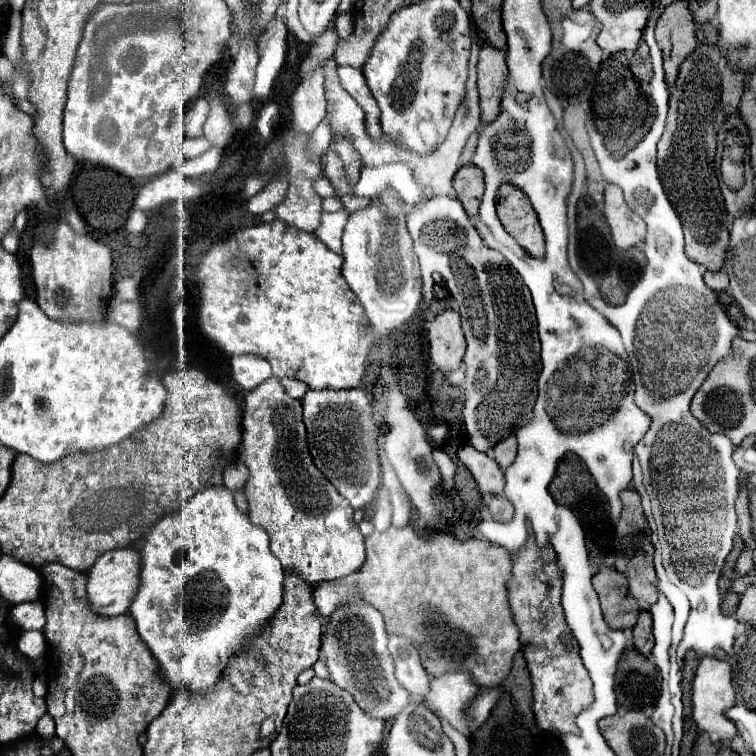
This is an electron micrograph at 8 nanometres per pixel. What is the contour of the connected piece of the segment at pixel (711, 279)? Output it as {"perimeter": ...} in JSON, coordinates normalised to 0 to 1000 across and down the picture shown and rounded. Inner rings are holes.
{"perimeter":[[[954,356],[948,361],[940,361],[935,358],[930,364],[933,369],[933,377],[938,377],[938,382],[946,382],[946,388],[954,388],[954,385],[962,385],[962,377],[964,377],[964,369],[962,369],[962,361]]]}

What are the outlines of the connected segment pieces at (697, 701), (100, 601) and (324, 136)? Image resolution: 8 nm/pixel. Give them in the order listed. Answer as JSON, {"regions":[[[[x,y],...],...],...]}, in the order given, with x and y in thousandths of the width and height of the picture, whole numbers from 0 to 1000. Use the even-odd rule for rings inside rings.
{"regions":[[[[927,869],[925,882],[917,898],[917,954],[925,959],[927,967],[935,967],[943,983],[964,980],[972,975],[975,964],[970,954],[959,948],[959,940],[972,933],[972,911],[967,906],[967,880],[962,874],[951,874],[946,869]]],[[[163,724],[152,729],[136,731],[123,753],[118,755],[118,771],[115,771],[115,787],[120,806],[131,813],[149,816],[168,811],[171,795],[176,795],[176,784],[181,784],[181,753],[187,750],[187,734],[179,724]]],[[[427,160],[427,163],[411,176],[411,181],[409,181],[409,197],[406,197],[406,200],[411,200],[414,208],[419,205],[419,208],[425,210],[425,208],[430,205],[430,200],[435,197],[435,192],[438,192],[438,176],[435,176],[430,160]]]]}

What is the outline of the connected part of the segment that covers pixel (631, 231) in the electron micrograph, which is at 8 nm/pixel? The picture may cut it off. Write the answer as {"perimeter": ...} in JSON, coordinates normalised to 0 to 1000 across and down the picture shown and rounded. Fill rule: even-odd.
{"perimeter":[[[816,245],[800,247],[800,276],[798,284],[808,303],[811,321],[819,329],[832,329],[853,316],[853,292],[843,287],[824,266],[824,253]]]}

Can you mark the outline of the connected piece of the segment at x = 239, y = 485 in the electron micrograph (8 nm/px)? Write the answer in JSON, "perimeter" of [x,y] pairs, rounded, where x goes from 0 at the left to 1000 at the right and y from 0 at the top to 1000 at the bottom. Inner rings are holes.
{"perimeter":[[[319,610],[306,614],[295,626],[296,642],[308,652],[321,647],[321,639],[325,639],[328,632],[329,623]]]}

